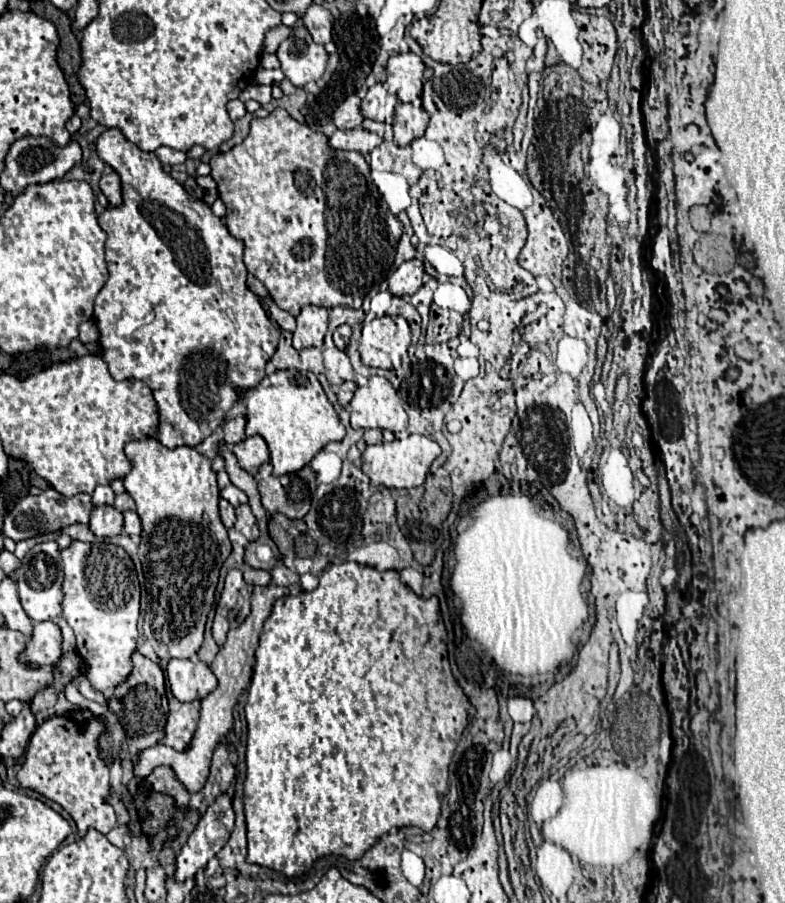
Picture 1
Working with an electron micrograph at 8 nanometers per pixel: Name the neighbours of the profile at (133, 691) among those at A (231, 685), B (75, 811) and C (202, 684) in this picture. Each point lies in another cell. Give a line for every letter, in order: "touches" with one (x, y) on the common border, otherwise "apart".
A: touches (144, 750)
B: touches (97, 744)
C: touches (164, 673)

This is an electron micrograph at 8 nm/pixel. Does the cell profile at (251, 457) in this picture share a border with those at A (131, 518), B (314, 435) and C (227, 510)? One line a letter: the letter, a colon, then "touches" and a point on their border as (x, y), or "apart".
A: apart
B: touches (263, 440)
C: apart

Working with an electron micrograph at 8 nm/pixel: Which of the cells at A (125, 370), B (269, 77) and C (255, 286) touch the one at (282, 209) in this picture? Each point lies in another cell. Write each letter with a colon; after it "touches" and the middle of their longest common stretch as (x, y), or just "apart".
A: touches (241, 242)
B: apart
C: touches (261, 283)

